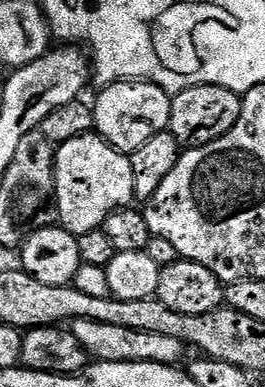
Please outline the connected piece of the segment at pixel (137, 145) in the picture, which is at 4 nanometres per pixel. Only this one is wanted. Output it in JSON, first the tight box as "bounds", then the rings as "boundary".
{"bounds":[93,82,171,154],"boundary":[[[120,82],[114,85],[112,96],[107,96],[93,111],[97,117],[97,132],[118,152],[128,154],[147,148],[158,132],[168,127],[171,119],[171,101],[167,89],[146,82]]]}

